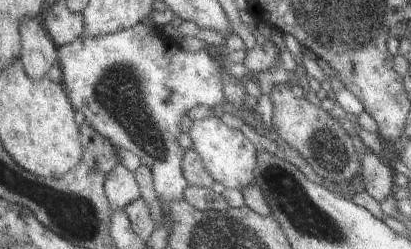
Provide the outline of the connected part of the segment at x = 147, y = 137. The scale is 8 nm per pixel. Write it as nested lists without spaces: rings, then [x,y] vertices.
[[[141,23],[115,31],[101,37],[79,37],[67,45],[57,47],[57,63],[61,69],[61,85],[67,93],[67,99],[75,111],[85,115],[85,123],[93,127],[103,139],[109,141],[115,149],[123,147],[129,149],[133,155],[139,157],[141,165],[151,171],[153,191],[159,201],[159,207],[165,211],[171,203],[183,201],[183,191],[187,189],[187,181],[181,173],[181,159],[185,149],[177,145],[177,129],[179,117],[187,115],[193,107],[215,107],[223,105],[225,91],[223,91],[223,75],[211,55],[201,49],[195,53],[181,51],[175,39],[169,39],[161,33],[161,29],[147,31]]]

